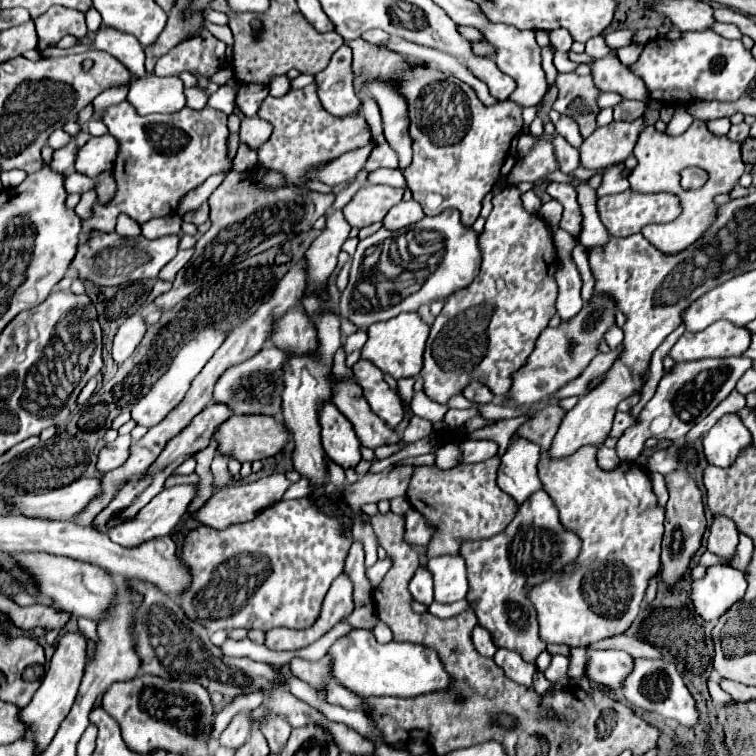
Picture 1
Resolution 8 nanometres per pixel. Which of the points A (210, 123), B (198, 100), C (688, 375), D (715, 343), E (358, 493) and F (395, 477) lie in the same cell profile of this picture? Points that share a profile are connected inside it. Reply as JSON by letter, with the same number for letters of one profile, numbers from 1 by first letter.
{"A":1,"B":2,"C":3,"D":4,"E":5,"F":5}

